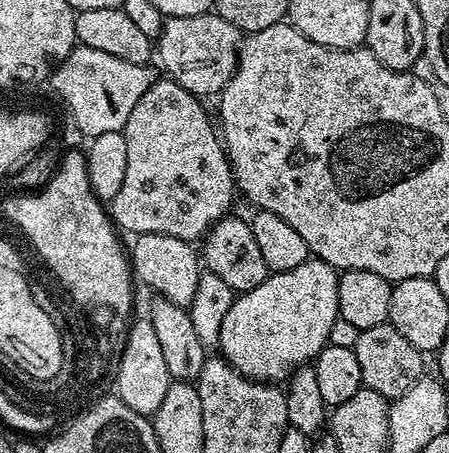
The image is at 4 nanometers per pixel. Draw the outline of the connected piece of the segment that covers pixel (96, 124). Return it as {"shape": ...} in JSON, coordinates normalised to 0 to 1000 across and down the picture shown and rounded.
{"shape":[[[174,99],[120,148],[114,185],[120,205],[145,225],[165,276],[189,302],[276,291],[283,258],[292,258],[292,241],[301,241],[301,223],[310,223],[354,172],[352,159],[336,150],[332,139],[274,135],[274,126],[247,126],[247,117]]]}

